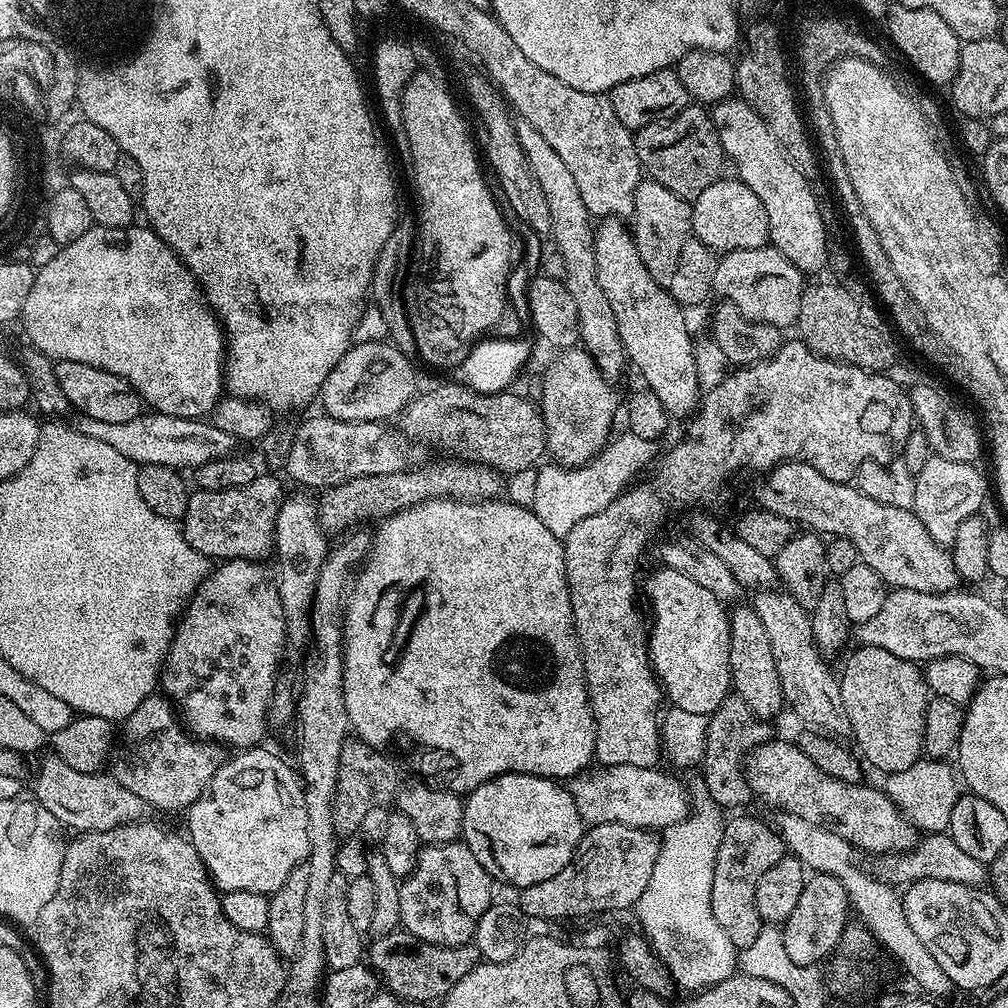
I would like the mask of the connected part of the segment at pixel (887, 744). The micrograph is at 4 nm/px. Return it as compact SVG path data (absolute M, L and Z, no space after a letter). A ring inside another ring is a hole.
M878 646L857 649L845 662L844 673L838 676L842 706L852 727L851 739L856 739L859 755L883 774L910 770L924 750L926 706L930 699L921 665Z

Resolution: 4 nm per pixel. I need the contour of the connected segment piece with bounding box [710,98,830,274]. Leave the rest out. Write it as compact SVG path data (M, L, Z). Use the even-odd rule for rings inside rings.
M729 98L721 104L711 105L712 121L718 130L725 157L736 167L735 175L766 206L770 222L768 239L800 272L811 274L829 267L829 225L822 222L821 201L816 199L806 177L795 168L782 150L778 138L768 129L768 124L750 105L740 98Z

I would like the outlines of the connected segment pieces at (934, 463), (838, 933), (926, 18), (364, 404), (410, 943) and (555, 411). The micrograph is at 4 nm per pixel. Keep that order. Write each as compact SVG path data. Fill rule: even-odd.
M935 454L929 455L928 460L922 466L922 470L915 473L916 485L912 488L912 501L910 507L916 513L916 517L926 528L926 534L934 538L934 542L945 546L956 543L956 531L966 518L977 515L984 504L984 476L979 472L976 464L963 464L962 462L950 462L950 458L942 458Z
M825 872L809 875L802 886L802 894L790 918L782 925L784 941L786 942L786 955L798 962L798 966L820 966L831 952L835 953L844 937L844 929L849 927L850 905L846 886L838 882Z
M896 2L888 9L886 23L888 23L886 36L891 47L895 51L897 48L909 60L907 63L910 65L911 71L921 81L929 80L932 84L951 85L952 80L958 74L962 41L959 36L954 34L954 30L950 30L950 26L946 26L944 19L938 18L938 14L934 14L934 10L911 8Z
M368 340L365 344L353 343L338 366L330 370L318 397L318 404L324 407L321 408L323 415L339 420L388 422L391 416L399 417L412 397L417 395L413 361L406 359L391 342L381 340Z
M397 930L385 936L375 937L373 944L366 948L366 960L373 972L382 981L383 987L399 1000L415 1000L424 1006L427 1000L439 1001L470 970L481 963L482 957L475 944L462 946L438 946L434 942L422 942L409 932Z
M583 347L563 349L557 356L560 357L544 372L538 411L544 420L547 455L565 468L575 468L599 456L613 435L616 392L608 385L609 377L598 370L592 355Z

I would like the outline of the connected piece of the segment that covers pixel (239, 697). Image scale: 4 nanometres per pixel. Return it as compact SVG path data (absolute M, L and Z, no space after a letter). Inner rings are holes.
M225 560L209 571L208 577L196 587L195 594L188 601L188 607L184 609L180 619L176 622L176 633L172 636L172 645L164 659L164 667L160 670L158 681L163 695L178 709L179 719L193 737L199 741L215 742L220 746L229 744L232 750L257 747L263 741L260 739L263 738L264 731L270 728L268 710L272 706L272 694L278 687L276 671L280 668L280 659L284 656L284 648L286 649L287 628L283 618L282 602L279 601L277 581L274 579L273 573L268 573L262 565L263 563L255 560Z

